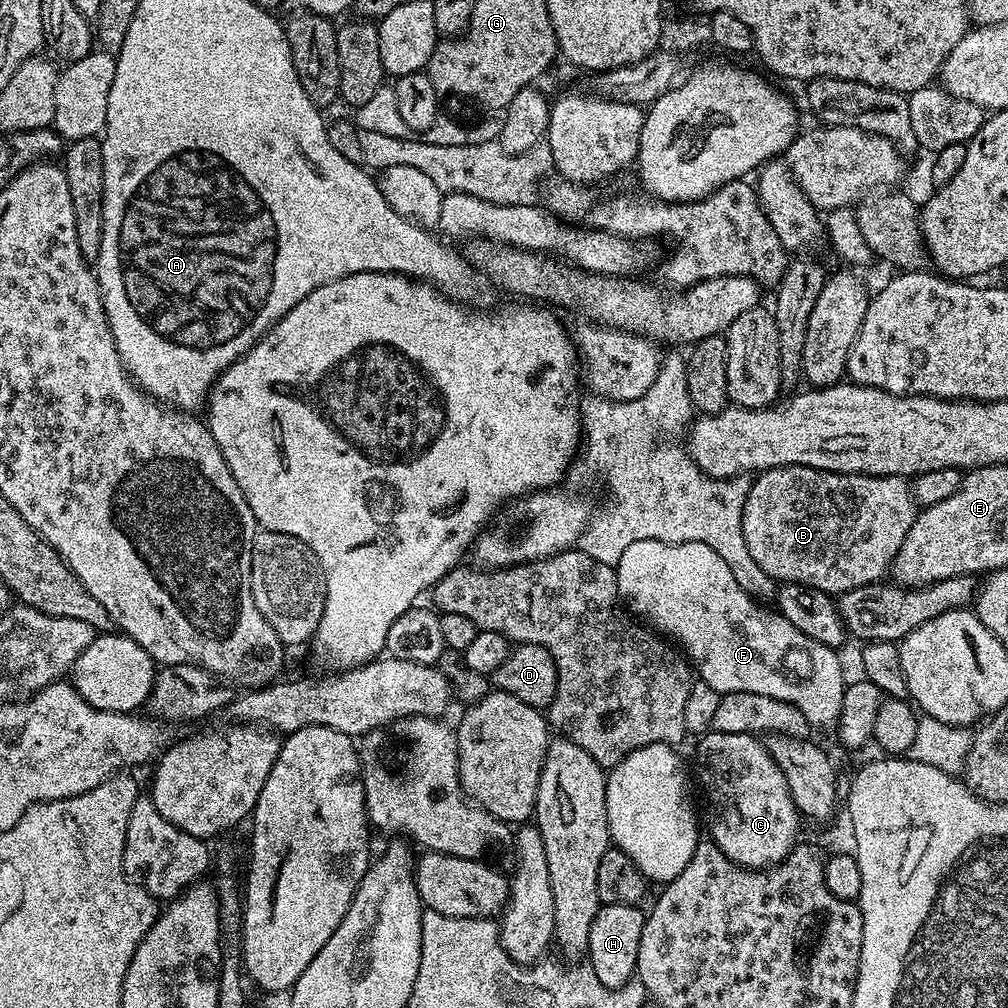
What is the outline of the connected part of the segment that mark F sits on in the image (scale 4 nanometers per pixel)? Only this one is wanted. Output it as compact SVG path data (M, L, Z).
M643 540L642 542L634 542L634 546L626 546L625 552L622 553L622 558L614 567L616 570L616 581L618 582L621 601L623 601L641 621L649 620L649 622L644 622L651 625L657 633L667 637L669 641L679 645L683 655L690 661L695 675L699 677L703 684L710 686L714 691L721 694L743 694L748 698L765 696L766 698L774 698L778 702L782 702L785 706L792 707L793 704L793 706L804 715L805 722L813 724L816 728L828 728L831 724L833 727L833 725L839 721L846 679L844 680L844 668L840 665L839 658L836 657L836 655L838 655L837 649L826 646L822 642L814 642L814 638L810 638L806 634L802 634L802 630L790 626L790 622L785 616L779 615L775 611L772 611L773 613L767 612L767 610L764 609L767 607L761 606L757 601L753 600L752 597L745 594L738 586L738 582L734 578L730 566L726 566L722 554L718 554L718 550L710 550L710 546L706 546L702 542L667 544L666 542L658 542L657 540Z

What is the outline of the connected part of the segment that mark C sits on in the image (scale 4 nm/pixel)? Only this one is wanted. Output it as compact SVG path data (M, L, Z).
M709 730L699 737L700 745L696 748L696 780L700 783L700 788L704 791L704 800L708 804L712 804L708 808L708 832L711 843L717 844L722 850L722 854L726 854L726 858L730 858L735 864L741 864L744 868L753 870L767 870L777 864L782 863L792 852L798 843L796 835L800 832L801 813L798 811L792 795L788 789L786 778L782 774L782 770L774 762L774 758L769 754L767 747L763 743L760 744L754 737L748 733L748 730L741 730L738 734L730 734L729 732L718 732Z

